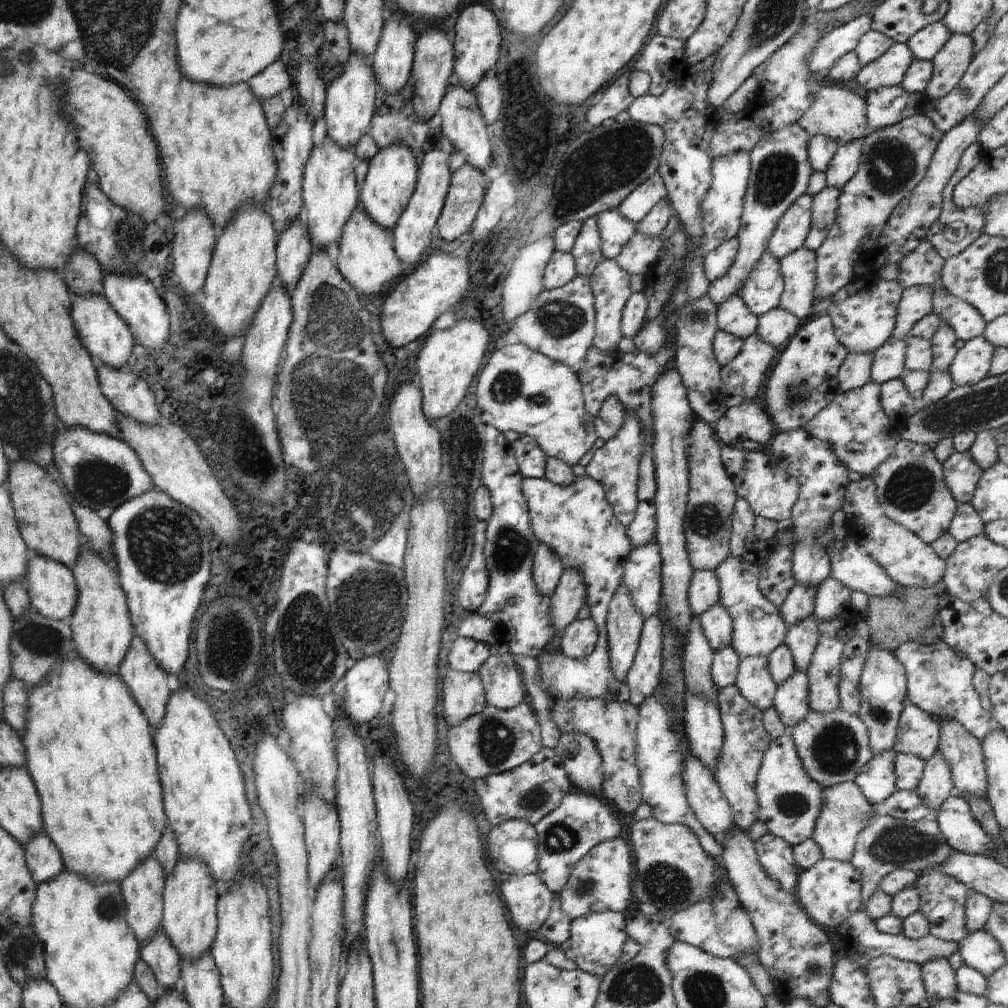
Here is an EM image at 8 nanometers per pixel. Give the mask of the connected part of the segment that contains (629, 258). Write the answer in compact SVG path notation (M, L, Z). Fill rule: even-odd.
M672 215L669 221L666 228L662 230L662 234L658 234L658 238L648 238L636 230L634 236L630 238L615 258L618 266L630 275L644 275L649 270L649 266L656 261L662 242L666 242L680 226L678 217L675 215Z

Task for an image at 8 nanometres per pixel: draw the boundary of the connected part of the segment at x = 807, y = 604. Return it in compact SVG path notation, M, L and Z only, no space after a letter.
M795 584L790 590L788 598L779 608L780 614L786 623L787 628L792 628L800 620L806 620L808 616L814 615L814 601L817 588L810 588L808 584Z

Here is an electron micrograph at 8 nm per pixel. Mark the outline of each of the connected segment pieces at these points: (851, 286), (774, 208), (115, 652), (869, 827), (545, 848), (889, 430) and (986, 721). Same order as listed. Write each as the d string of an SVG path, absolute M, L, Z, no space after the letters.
M868 276L861 280L854 280L835 293L832 306L828 308L827 315L834 326L838 342L850 354L875 353L878 348L888 342L896 326L898 302L902 296L903 288L896 281L885 281Z
M797 122L788 124L776 132L770 132L758 139L756 146L750 151L750 176L744 199L740 228L737 232L738 252L734 264L726 272L726 276L710 282L708 298L716 306L720 306L730 296L739 294L742 284L760 262L760 258L768 248L770 236L780 222L782 215L792 203L806 194L813 168L808 156L808 144L811 135Z
M87 541L82 544L82 551L76 564L68 568L72 570L78 588L78 602L74 614L68 619L76 652L96 672L117 674L134 634L127 598L119 586L117 571L102 555L92 552Z
M878 811L874 812L864 826L864 830L858 834L856 850L852 854L851 865L860 873L861 882L861 908L866 912L866 902L870 896L880 890L882 878L886 878L894 870L909 870L910 872L926 872L928 869L935 869L936 864L946 862L950 854L956 852L949 844L940 844L940 829L930 830L922 828L920 822L896 820L892 816L880 816Z
M572 788L554 812L550 812L534 825L538 833L538 870L536 872L538 878L544 882L550 892L560 893L578 861L594 846L618 838L622 834L622 827L626 821L622 814L610 804L606 804L601 795L586 794Z
M870 381L858 390L840 393L808 424L801 427L810 436L826 442L849 471L861 474L862 477L871 477L901 441L899 431L894 431L890 419L880 406L880 386Z
M912 640L903 642L894 651L900 664L905 668L907 680L907 701L914 706L928 712L938 719L954 720L964 730L976 737L979 741L984 740L999 724L990 716L989 711L980 704L980 694L972 684L974 666L968 658L958 658L956 653L944 641L922 645Z

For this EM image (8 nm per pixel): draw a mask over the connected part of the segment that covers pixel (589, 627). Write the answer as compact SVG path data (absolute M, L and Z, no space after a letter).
M576 619L566 630L562 636L560 643L561 651L568 656L570 660L580 660L588 658L598 638L598 629L596 623L590 619Z

